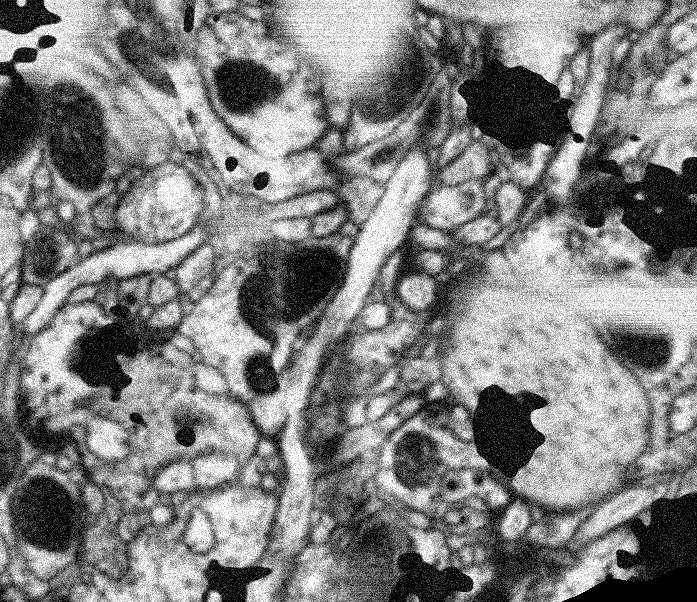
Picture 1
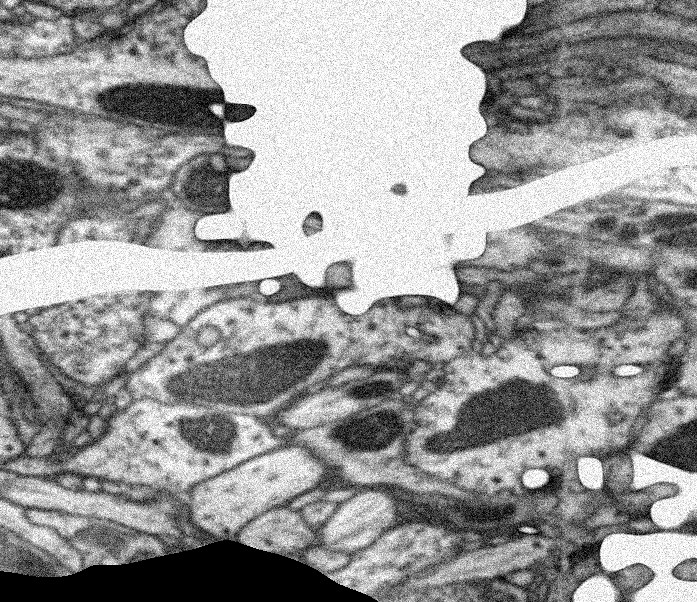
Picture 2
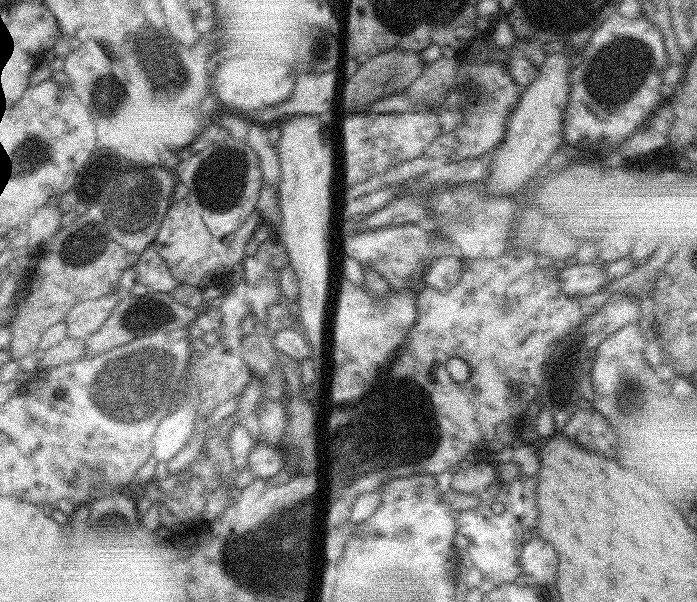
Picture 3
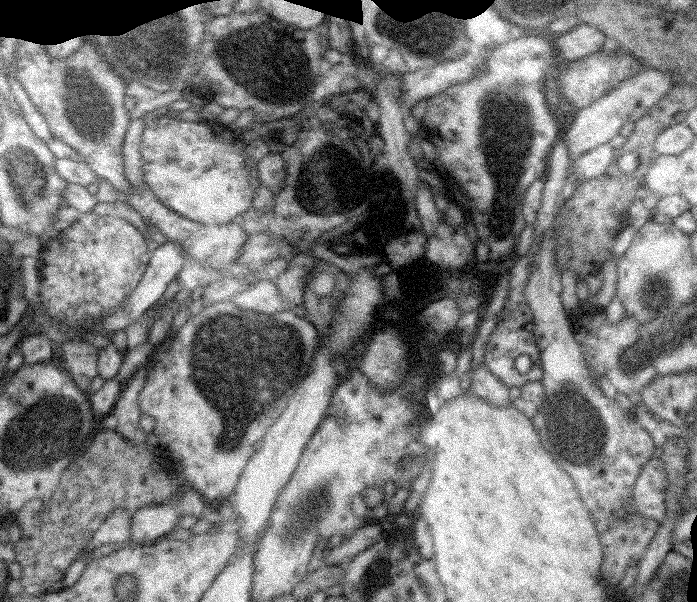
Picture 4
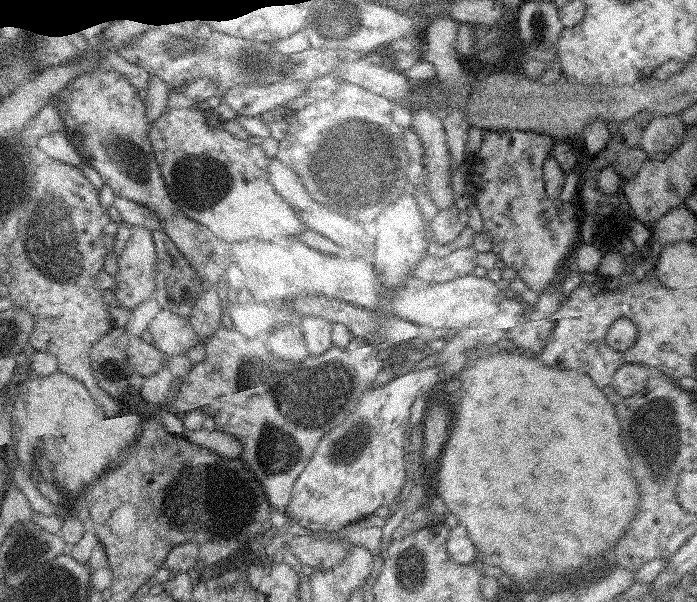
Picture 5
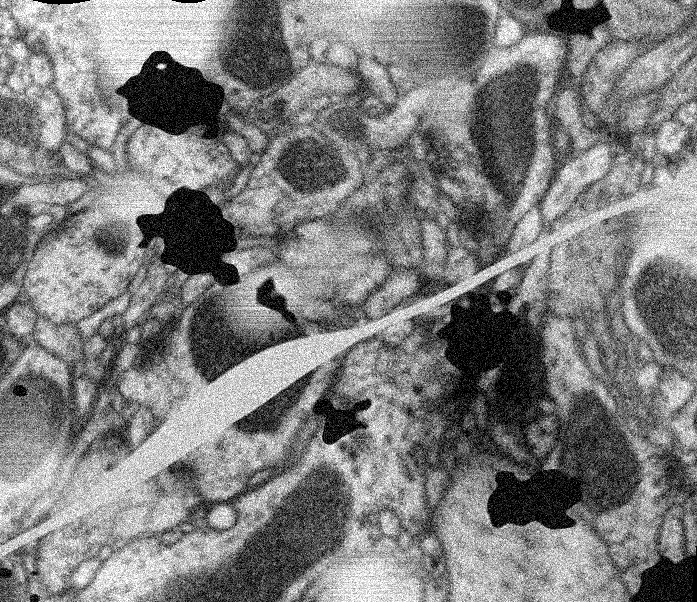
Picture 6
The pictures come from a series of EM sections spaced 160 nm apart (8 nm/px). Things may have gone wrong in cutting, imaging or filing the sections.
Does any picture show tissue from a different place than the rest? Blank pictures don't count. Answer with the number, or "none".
2

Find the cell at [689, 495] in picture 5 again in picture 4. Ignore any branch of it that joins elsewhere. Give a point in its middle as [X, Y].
[648, 499]

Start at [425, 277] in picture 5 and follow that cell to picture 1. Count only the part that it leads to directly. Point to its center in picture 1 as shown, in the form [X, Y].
[474, 162]

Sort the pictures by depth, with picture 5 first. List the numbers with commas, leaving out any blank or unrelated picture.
5, 1, 4, 6, 3

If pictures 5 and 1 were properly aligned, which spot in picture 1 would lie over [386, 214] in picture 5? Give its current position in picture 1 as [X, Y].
[410, 114]

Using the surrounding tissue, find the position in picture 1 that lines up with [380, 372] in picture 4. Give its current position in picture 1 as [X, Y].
[413, 274]

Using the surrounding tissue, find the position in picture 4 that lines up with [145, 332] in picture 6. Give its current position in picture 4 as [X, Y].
[158, 353]

